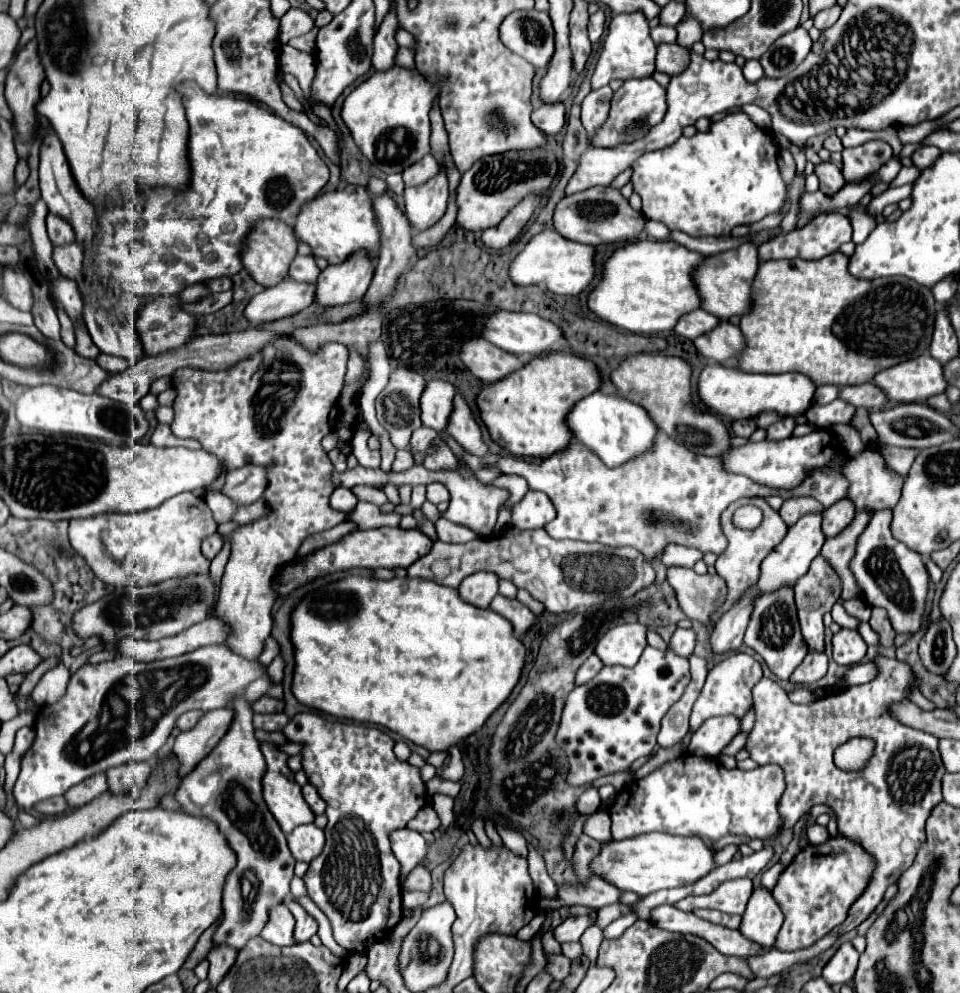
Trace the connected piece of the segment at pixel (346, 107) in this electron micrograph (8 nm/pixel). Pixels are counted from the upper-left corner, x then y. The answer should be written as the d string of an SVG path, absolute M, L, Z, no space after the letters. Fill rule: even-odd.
M393 66L385 72L375 72L361 82L343 102L341 118L349 128L361 154L381 168L385 174L403 172L407 166L419 162L431 152L429 110L439 88L431 84L421 72ZM375 146L375 154L373 154Z

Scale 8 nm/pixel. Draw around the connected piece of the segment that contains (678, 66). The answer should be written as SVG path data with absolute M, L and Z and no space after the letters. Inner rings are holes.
M659 44L657 46L657 72L667 76L677 76L689 66L689 50L677 44Z

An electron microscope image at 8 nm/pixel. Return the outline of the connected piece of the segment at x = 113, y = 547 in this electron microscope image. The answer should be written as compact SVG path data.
M183 492L173 496L173 500L167 500L165 504L135 512L135 514L101 514L93 518L77 518L69 522L69 542L75 548L79 556L85 558L87 566L93 570L93 574L103 580L109 586L147 586L157 584L167 578L175 576L187 576L187 574L201 574L209 572L209 560L201 554L201 542L203 538L217 532L217 522L213 520L213 514L209 512L203 498L195 496L193 492Z

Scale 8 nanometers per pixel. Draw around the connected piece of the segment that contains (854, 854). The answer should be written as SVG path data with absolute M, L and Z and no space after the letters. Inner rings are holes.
M843 836L829 838L819 846L809 844L803 848L781 872L775 888L771 890L781 912L785 914L785 922L777 934L775 948L783 952L809 948L835 926L839 926L847 918L847 910L853 900L857 900L865 890L871 870L873 860L869 854L859 844Z

